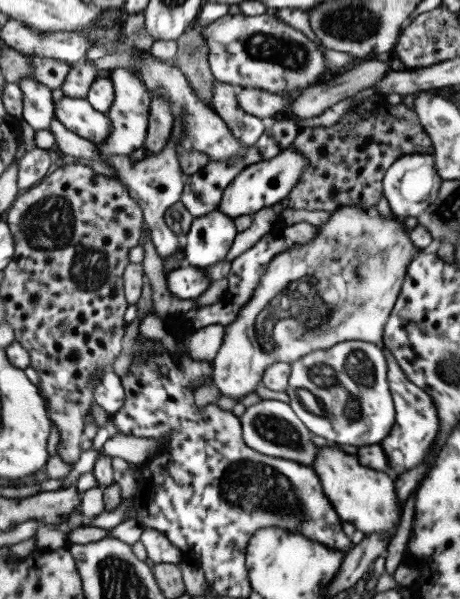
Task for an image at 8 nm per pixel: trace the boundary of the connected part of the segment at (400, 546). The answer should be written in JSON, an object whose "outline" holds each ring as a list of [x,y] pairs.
{"outline":[[[409,494],[409,497],[402,505],[400,520],[395,529],[394,535],[387,545],[387,557],[384,562],[384,570],[389,575],[394,574],[396,567],[401,564],[402,554],[404,548],[406,548],[406,542],[408,541],[409,530],[411,529],[411,522],[413,518],[413,506],[414,497],[413,494]]]}

